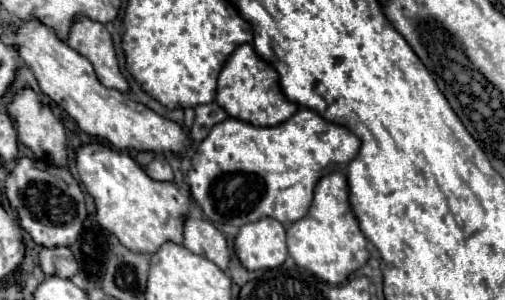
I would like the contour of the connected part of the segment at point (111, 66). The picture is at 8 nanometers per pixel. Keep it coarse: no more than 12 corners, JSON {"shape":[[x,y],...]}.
{"shape":[[80,17],[68,45],[94,65],[98,81],[122,93],[112,35],[102,23]]}

